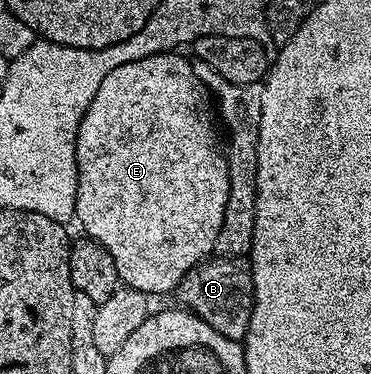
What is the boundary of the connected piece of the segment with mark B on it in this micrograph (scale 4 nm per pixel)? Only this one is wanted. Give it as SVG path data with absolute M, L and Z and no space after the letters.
M210 257L197 263L177 286L176 302L206 321L216 332L242 342L250 325L253 308L253 277L248 264L233 257Z

